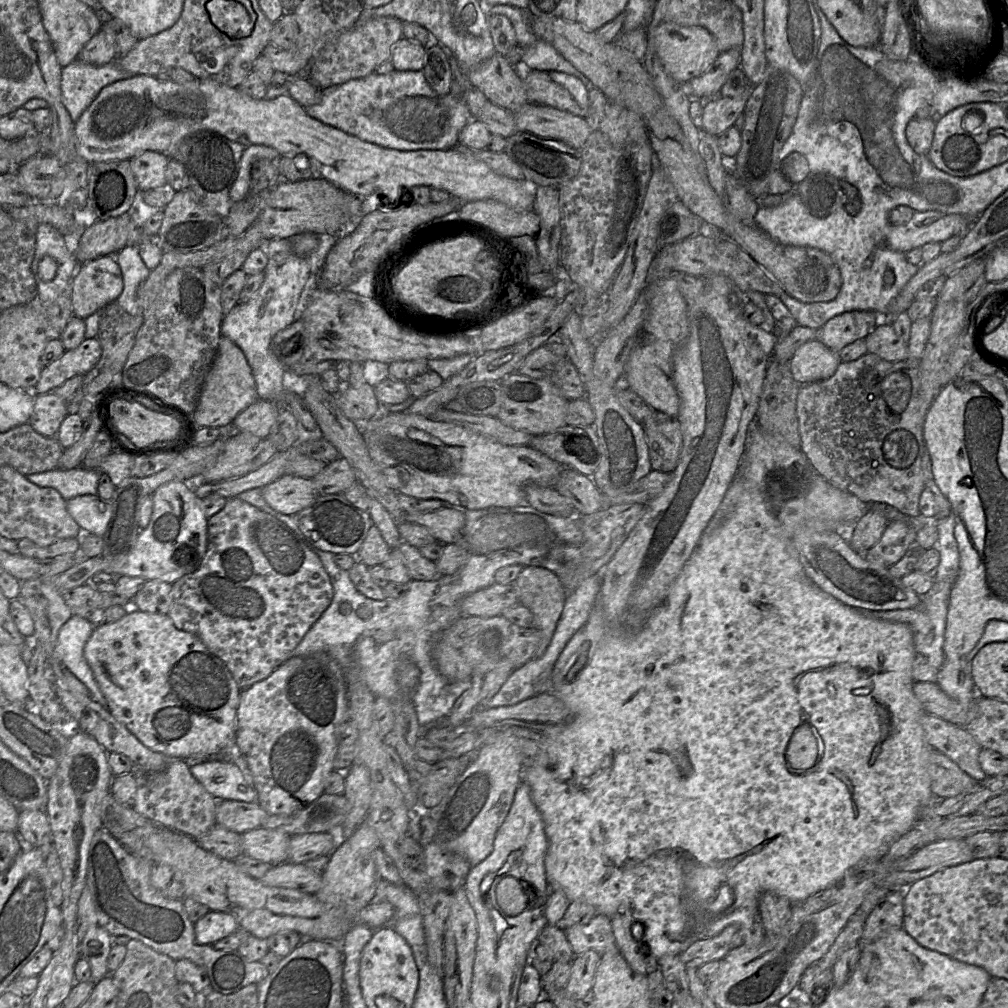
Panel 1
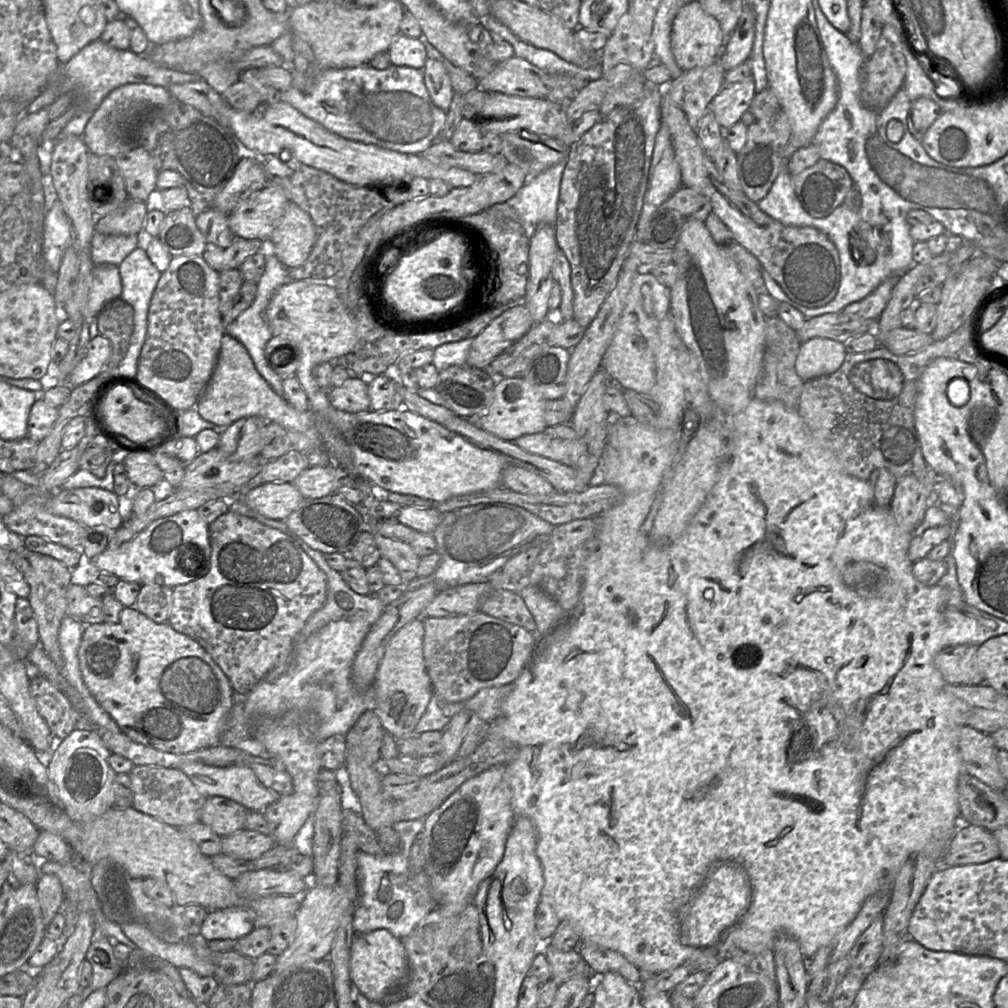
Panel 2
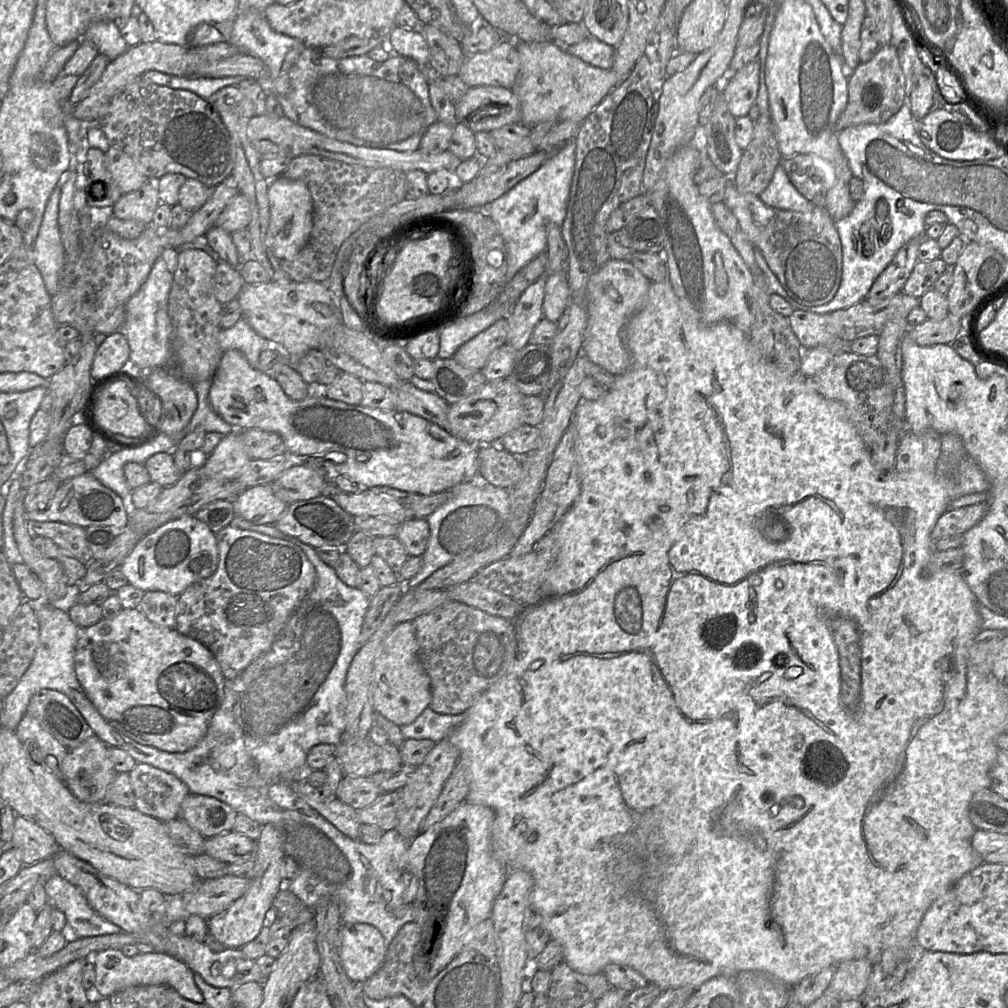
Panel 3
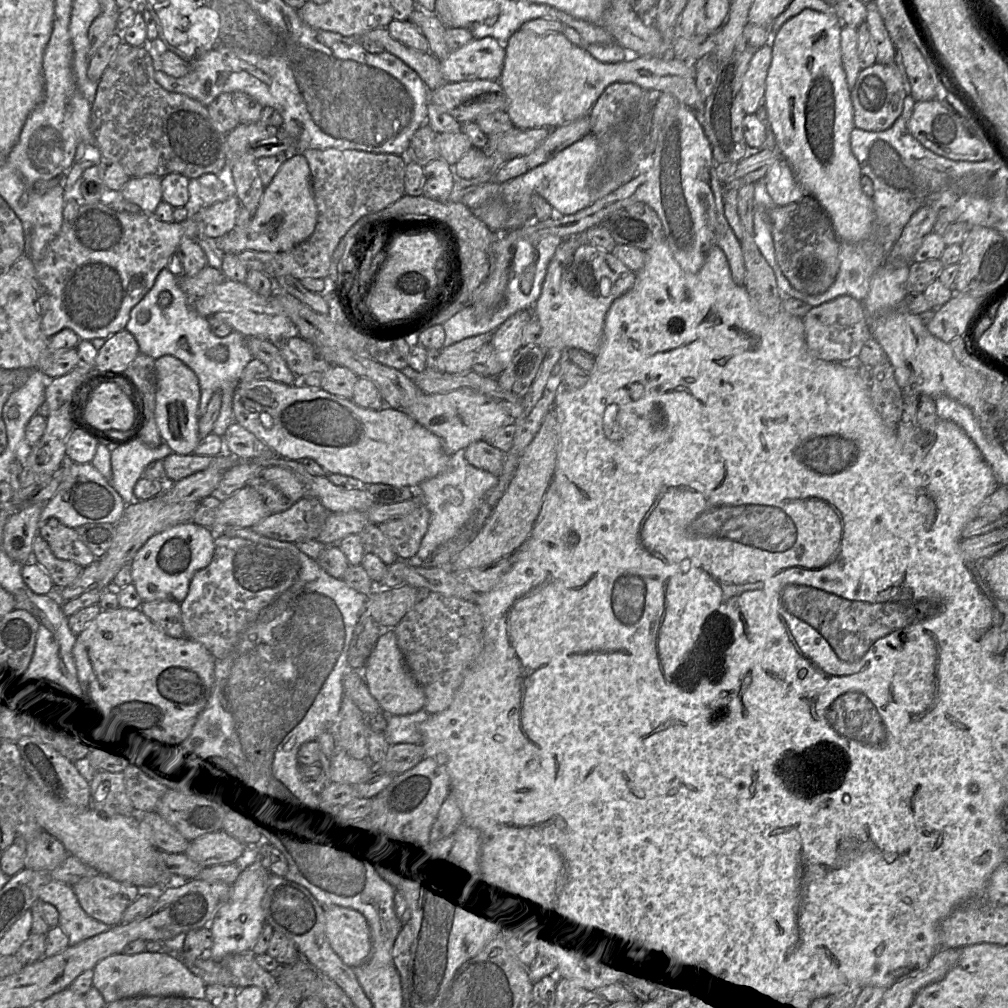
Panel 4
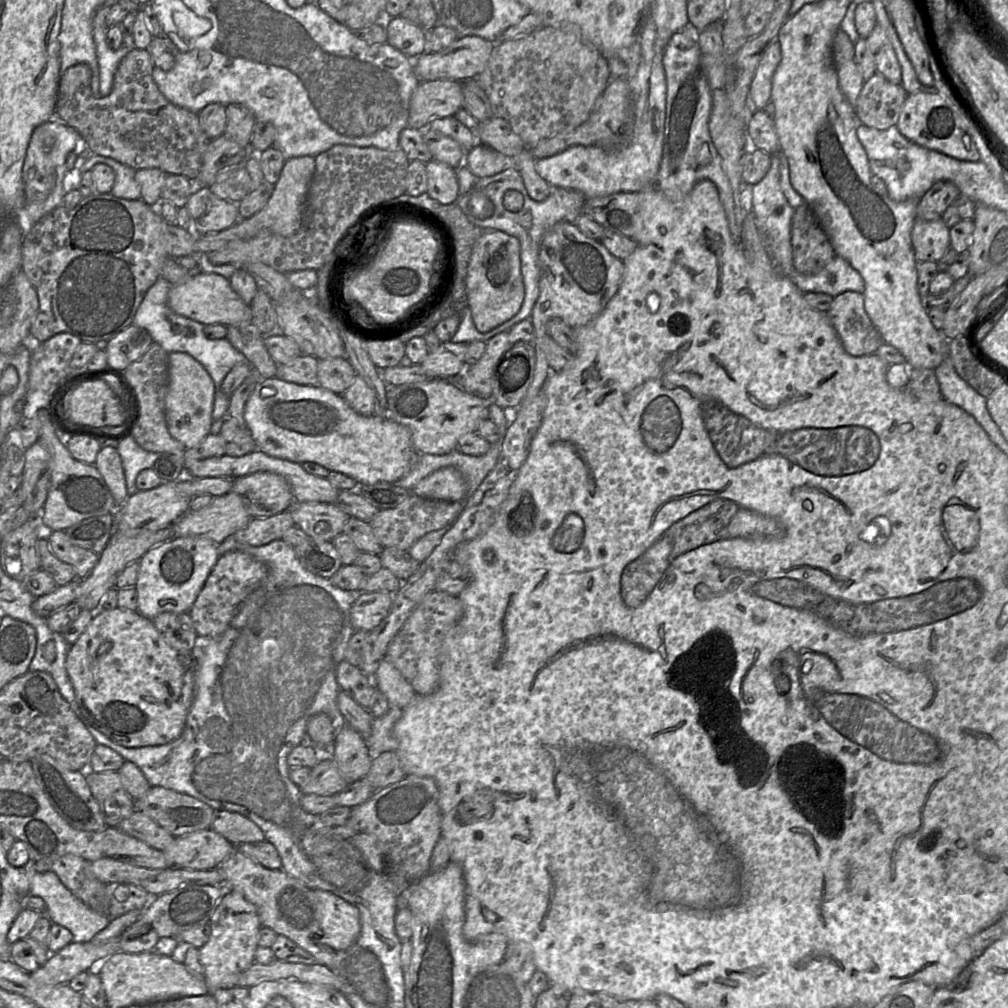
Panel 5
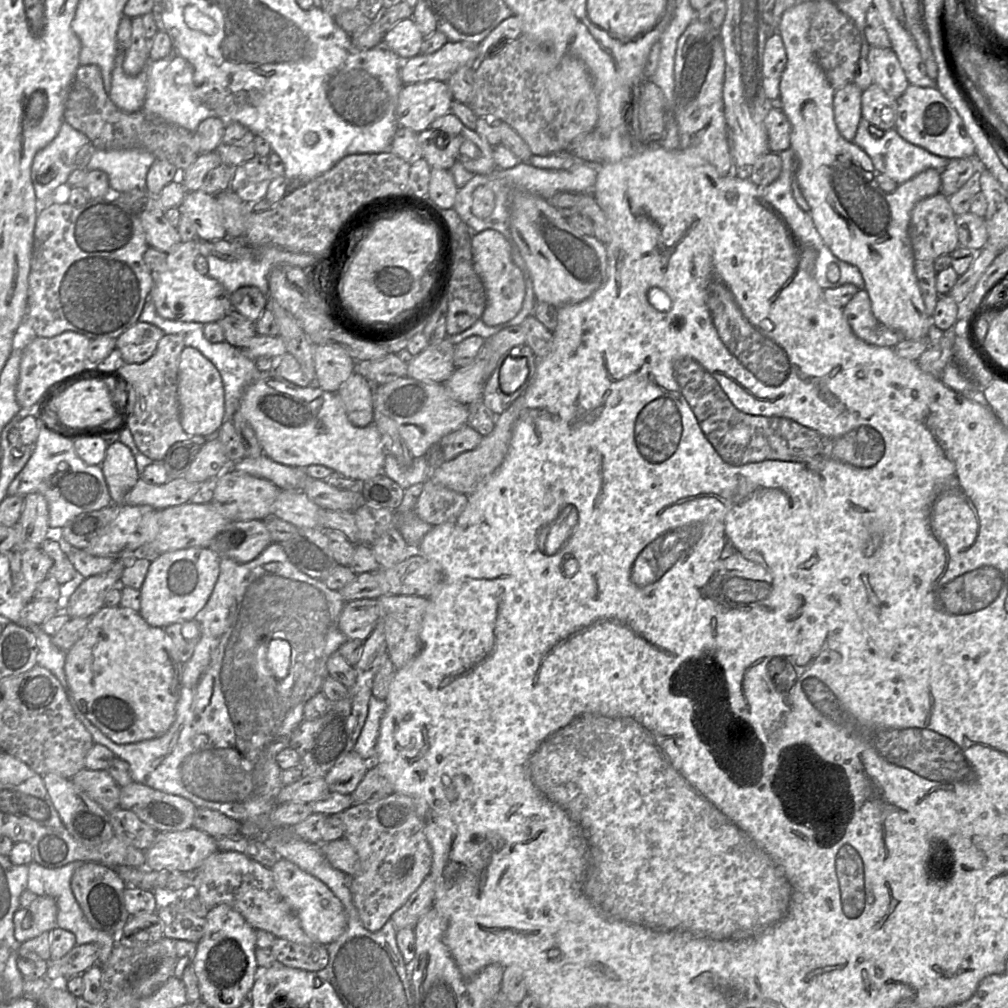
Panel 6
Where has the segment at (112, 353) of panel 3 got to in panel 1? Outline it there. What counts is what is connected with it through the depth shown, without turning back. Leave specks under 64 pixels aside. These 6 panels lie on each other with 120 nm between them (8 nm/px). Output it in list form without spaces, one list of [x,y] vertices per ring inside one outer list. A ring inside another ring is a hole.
[[[97,338],[85,339],[76,349],[65,351],[56,361],[43,367],[35,386],[36,395],[54,391],[72,377],[86,375],[98,363],[101,354]]]

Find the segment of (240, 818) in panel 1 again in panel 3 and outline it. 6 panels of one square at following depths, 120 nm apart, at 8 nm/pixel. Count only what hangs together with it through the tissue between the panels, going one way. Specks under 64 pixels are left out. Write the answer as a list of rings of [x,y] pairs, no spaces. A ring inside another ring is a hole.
[[[189,793],[181,803],[179,817],[204,838],[233,831],[238,813],[217,798]]]

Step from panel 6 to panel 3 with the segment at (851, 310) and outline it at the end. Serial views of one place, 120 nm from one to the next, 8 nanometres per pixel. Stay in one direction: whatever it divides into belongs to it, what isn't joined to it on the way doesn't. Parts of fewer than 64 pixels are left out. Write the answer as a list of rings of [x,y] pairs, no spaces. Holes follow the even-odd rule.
[[[800,309],[788,317],[790,326],[803,348],[826,346],[834,354],[848,350],[848,343],[827,331],[827,317]]]

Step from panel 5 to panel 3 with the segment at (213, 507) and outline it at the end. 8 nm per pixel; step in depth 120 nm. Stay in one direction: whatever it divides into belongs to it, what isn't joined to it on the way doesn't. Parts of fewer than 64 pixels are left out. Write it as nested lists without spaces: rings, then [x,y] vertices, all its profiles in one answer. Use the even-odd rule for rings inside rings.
[[[270,484],[249,487],[235,498],[226,500],[232,501],[233,511],[236,516],[254,524],[274,524],[289,506],[275,495]]]

